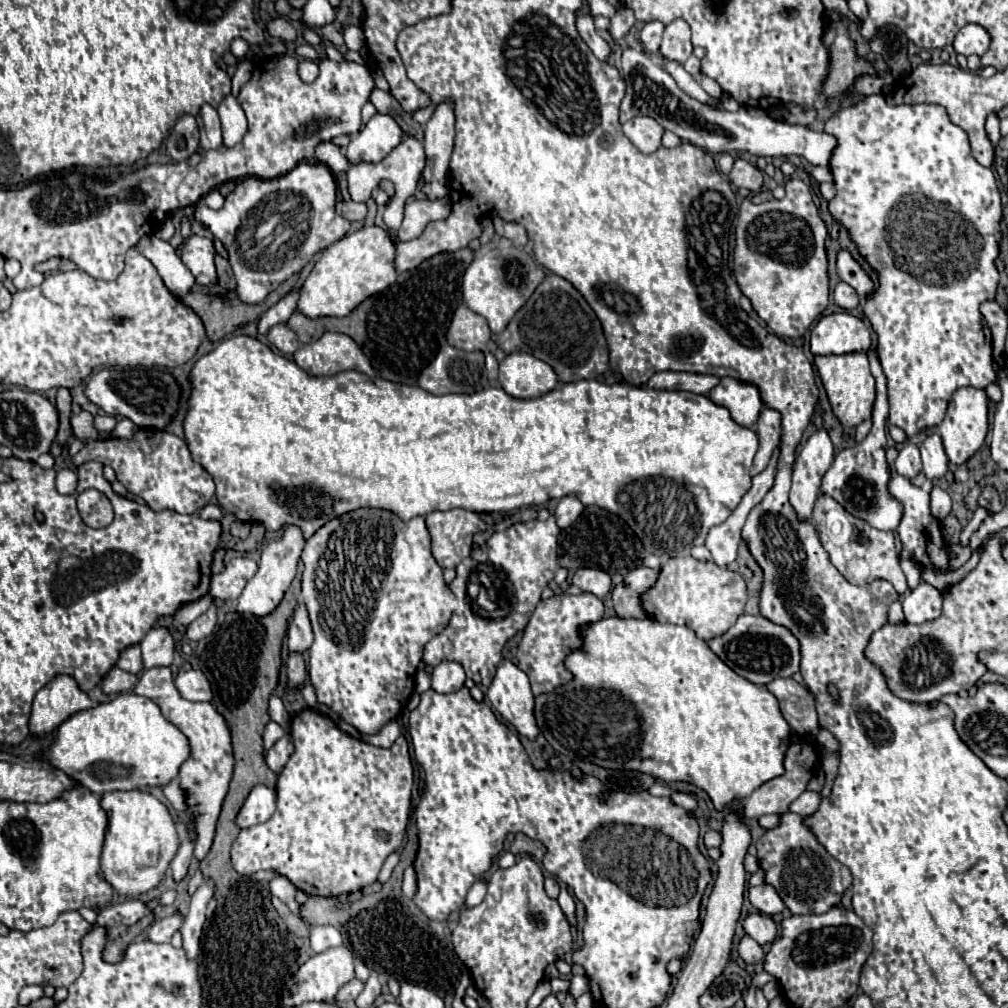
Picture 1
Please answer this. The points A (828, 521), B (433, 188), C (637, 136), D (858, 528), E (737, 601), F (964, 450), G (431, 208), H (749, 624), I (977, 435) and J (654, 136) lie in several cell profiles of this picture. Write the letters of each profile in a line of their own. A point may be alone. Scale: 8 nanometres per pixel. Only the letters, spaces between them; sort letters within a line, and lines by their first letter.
A D
B
C J
E
F I
G
H

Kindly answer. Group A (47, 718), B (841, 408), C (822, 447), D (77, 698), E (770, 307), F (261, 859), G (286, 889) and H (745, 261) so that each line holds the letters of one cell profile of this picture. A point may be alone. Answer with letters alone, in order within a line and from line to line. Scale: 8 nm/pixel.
A D
B
C
E H
F
G

